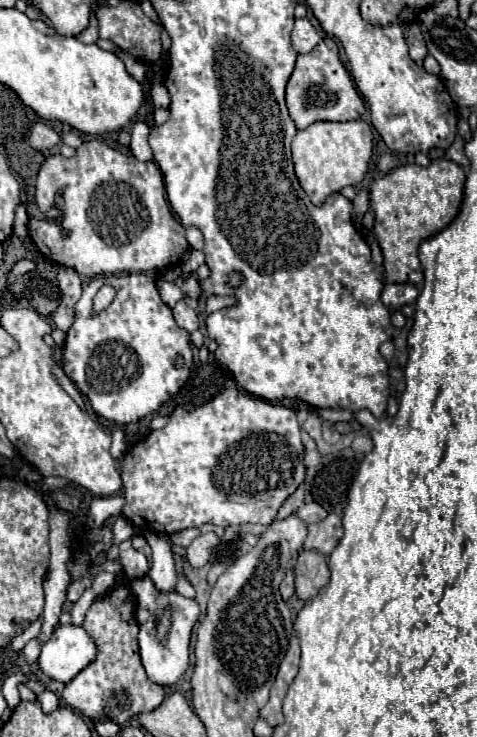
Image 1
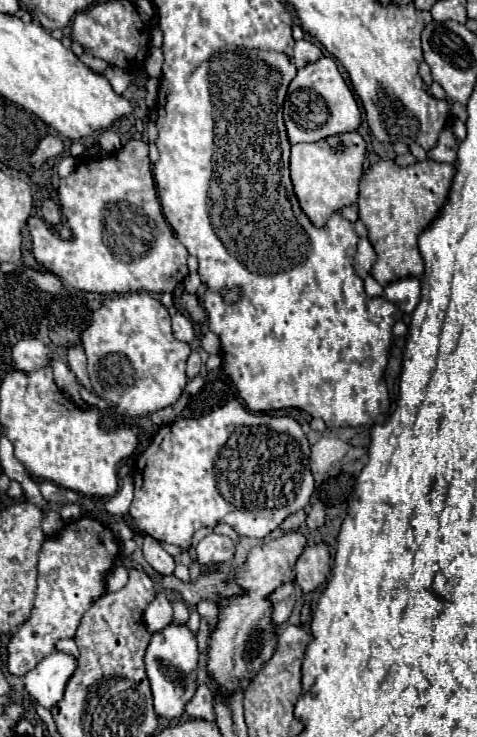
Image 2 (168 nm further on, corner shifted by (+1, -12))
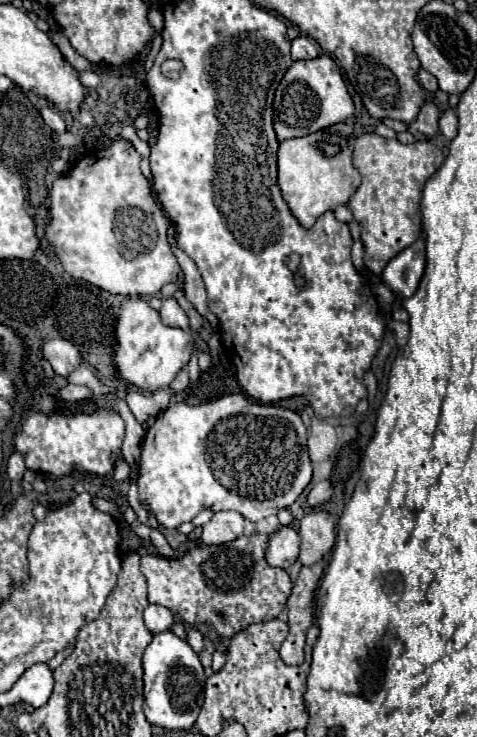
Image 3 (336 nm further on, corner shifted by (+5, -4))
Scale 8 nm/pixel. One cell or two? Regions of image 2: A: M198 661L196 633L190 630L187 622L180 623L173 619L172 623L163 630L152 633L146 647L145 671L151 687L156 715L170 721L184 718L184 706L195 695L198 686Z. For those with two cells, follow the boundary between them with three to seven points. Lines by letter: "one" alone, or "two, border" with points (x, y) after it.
A: one

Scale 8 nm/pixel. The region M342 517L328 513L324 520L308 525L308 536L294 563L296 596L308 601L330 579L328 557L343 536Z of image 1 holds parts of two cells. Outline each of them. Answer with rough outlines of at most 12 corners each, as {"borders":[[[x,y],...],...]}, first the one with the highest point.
{"borders":[[[342,517],[310,523],[303,549],[330,557],[343,536]],[[298,552],[296,596],[314,598],[330,579],[328,556]]]}

